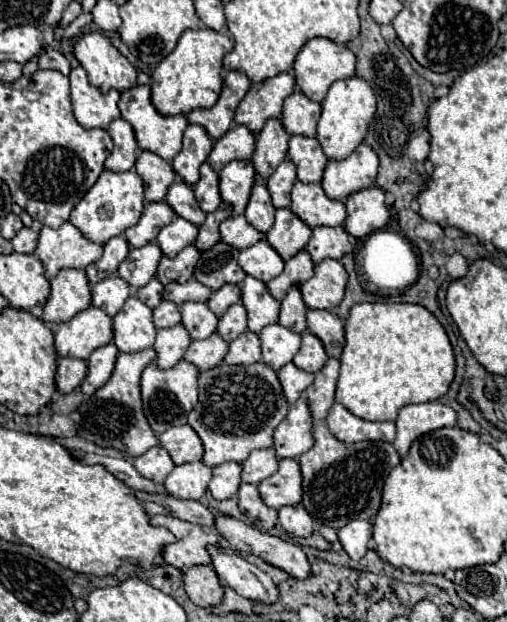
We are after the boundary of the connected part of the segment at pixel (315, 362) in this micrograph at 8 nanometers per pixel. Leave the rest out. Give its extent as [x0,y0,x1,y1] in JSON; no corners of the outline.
[294,331,328,373]

